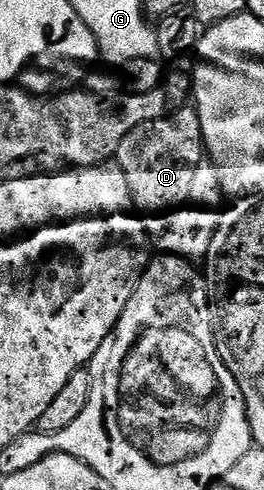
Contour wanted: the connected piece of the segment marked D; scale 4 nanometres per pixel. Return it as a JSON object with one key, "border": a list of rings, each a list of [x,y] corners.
{"border":[[[187,106],[168,114],[168,118],[156,118],[136,126],[120,142],[116,163],[124,178],[128,178],[128,190],[132,190],[134,207],[147,217],[157,212],[173,213],[189,201],[192,194],[192,174],[204,158],[202,127],[197,107]]]}

